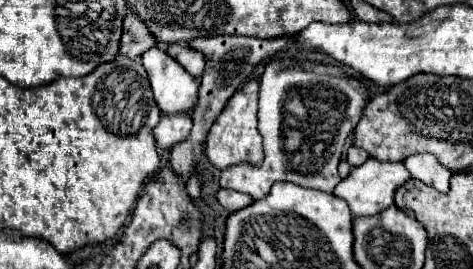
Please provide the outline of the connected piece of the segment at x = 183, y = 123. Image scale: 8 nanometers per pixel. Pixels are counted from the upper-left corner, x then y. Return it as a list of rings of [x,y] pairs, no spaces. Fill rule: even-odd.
[[[180,114],[180,116],[162,116],[160,124],[154,128],[156,144],[162,150],[170,150],[174,144],[182,142],[188,138],[192,130],[192,120],[190,114]]]

